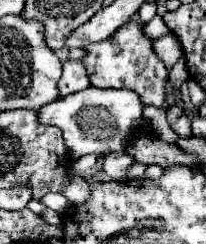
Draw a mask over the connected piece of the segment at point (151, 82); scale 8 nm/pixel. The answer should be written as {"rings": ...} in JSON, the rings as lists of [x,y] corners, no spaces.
{"rings":[[[129,21],[121,29],[117,29],[117,33],[113,37],[89,45],[87,51],[89,51],[89,55],[83,59],[83,65],[89,73],[93,87],[133,89],[141,97],[143,105],[155,105],[155,107],[163,105],[167,69],[165,69],[163,61],[155,55],[151,41],[143,35],[141,25]]]}

